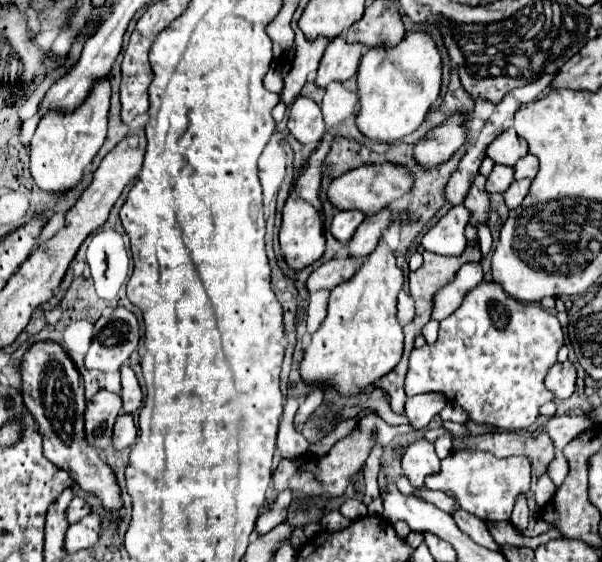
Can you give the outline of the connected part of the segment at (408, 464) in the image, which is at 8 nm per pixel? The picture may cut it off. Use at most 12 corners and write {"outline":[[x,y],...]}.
{"outline":[[428,440],[412,442],[402,470],[414,488],[436,474],[440,458]]}

